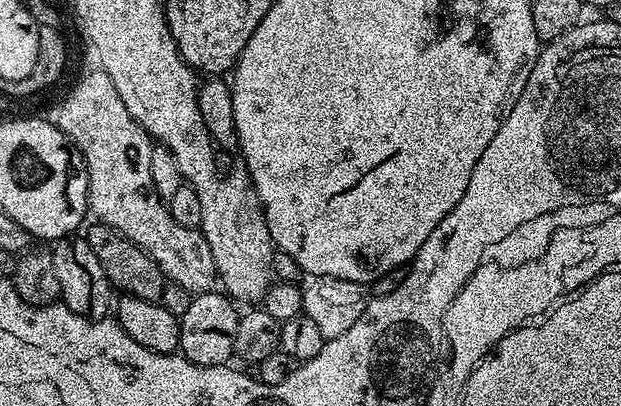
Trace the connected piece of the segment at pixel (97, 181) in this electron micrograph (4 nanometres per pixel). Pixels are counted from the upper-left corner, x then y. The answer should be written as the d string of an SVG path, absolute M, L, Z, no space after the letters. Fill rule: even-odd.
M95 68L92 74L87 74L83 79L78 79L75 82L73 92L69 95L62 95L59 98L60 102L52 108L49 113L49 121L67 137L68 142L71 143L74 149L79 151L83 157L83 165L87 168L87 204L92 215L96 214L98 221L104 226L113 228L121 236L128 238L133 244L140 246L150 258L153 259L161 268L164 279L167 282L176 282L181 284L181 288L185 288L192 296L196 294L205 294L212 289L211 285L216 285L217 271L213 264L213 252L209 252L209 244L205 240L205 236L199 230L190 230L181 224L177 224L174 213L169 209L168 203L164 199L157 196L157 188L153 188L153 179L149 173L149 156L151 155L151 147L153 139L150 134L146 134L141 128L141 124L137 124L137 120L133 120L133 116L129 116L129 108L125 108L125 104L121 100L121 96L117 93L117 88L113 88L113 80L109 80L109 76L102 70L102 68Z

